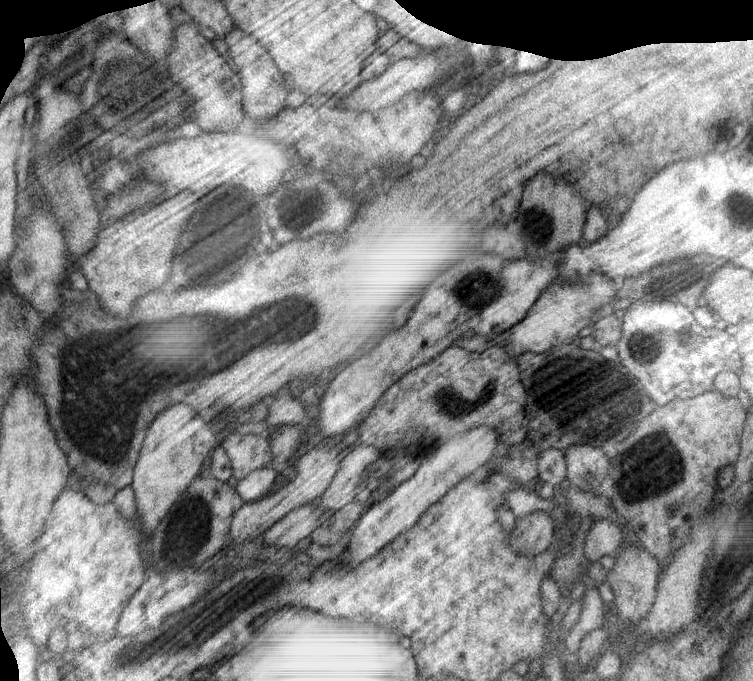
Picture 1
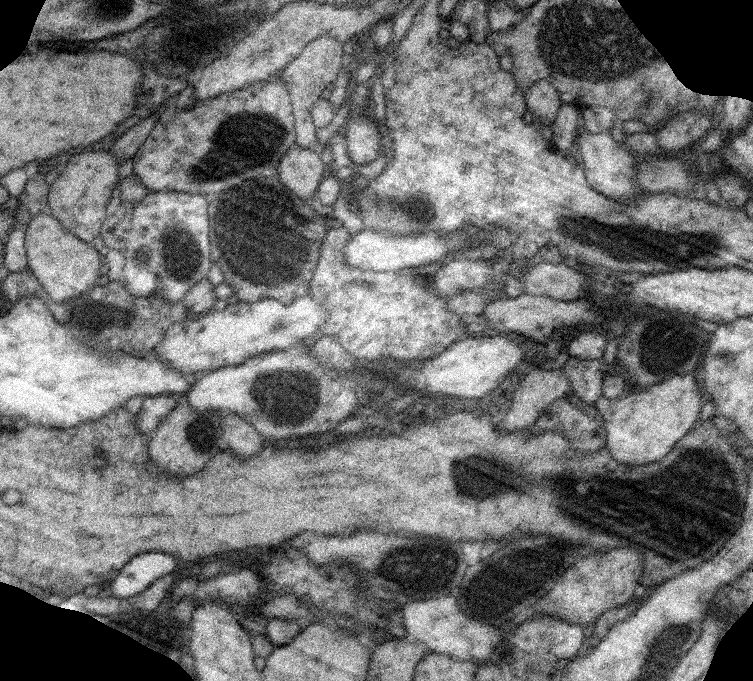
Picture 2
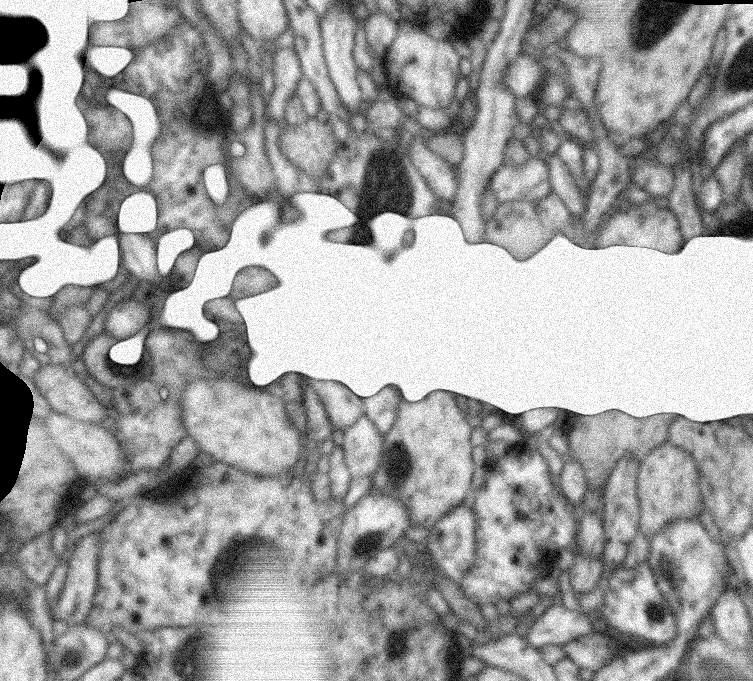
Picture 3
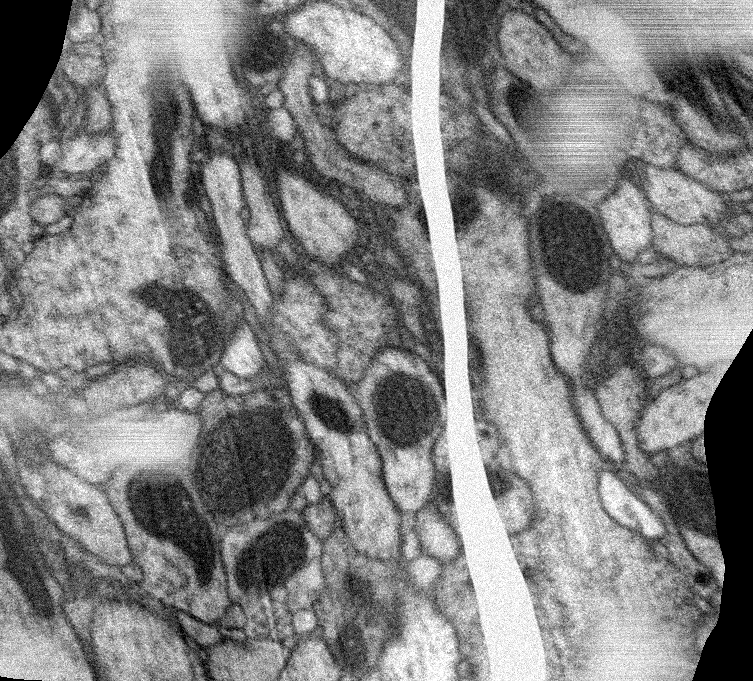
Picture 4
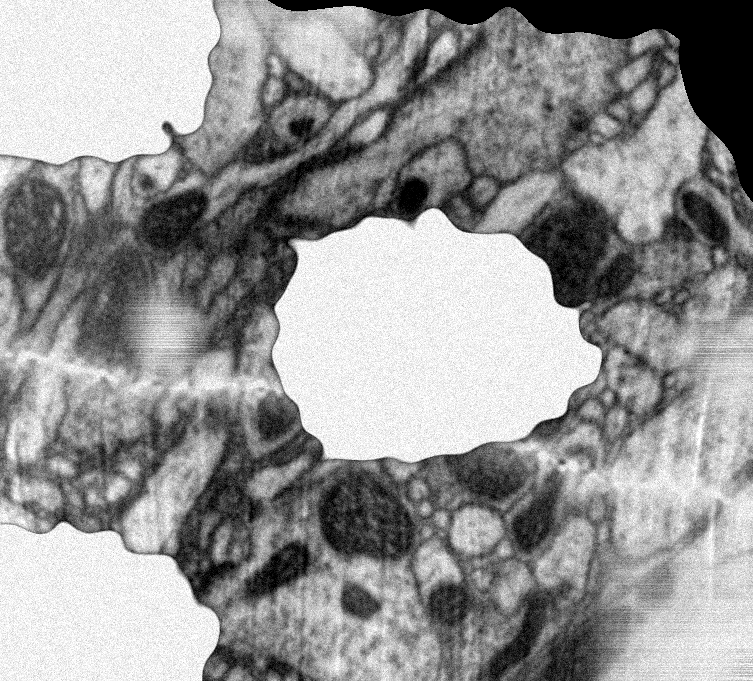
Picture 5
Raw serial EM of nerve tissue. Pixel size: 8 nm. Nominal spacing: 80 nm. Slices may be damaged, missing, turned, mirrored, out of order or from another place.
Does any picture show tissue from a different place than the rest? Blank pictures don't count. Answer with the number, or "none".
3

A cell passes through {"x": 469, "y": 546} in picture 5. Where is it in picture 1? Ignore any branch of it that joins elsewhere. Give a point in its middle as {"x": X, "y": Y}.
{"x": 586, "y": 466}

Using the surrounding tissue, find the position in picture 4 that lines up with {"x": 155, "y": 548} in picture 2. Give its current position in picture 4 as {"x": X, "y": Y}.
{"x": 601, "y": 499}

